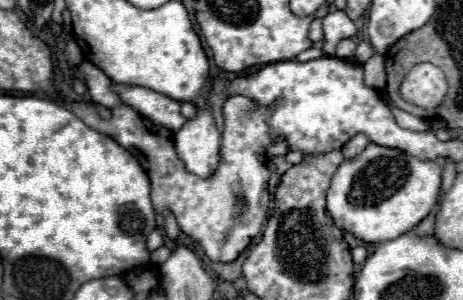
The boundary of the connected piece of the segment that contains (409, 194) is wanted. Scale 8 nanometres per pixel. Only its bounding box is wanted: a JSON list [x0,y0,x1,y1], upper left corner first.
[328,142,442,244]

